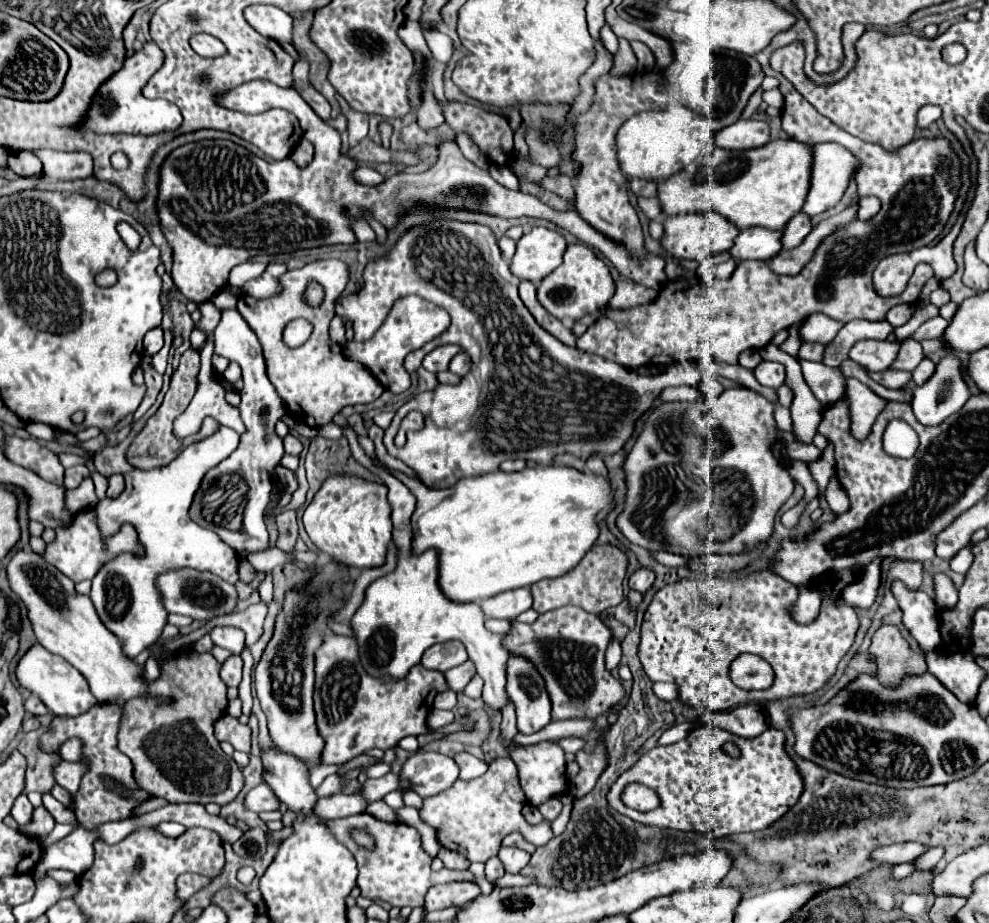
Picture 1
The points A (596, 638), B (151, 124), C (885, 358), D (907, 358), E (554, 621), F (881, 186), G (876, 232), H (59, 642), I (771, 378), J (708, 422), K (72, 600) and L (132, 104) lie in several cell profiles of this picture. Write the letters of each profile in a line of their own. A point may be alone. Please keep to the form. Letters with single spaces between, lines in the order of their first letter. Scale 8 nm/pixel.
A E
B L
C
D
F G
H K
I
J

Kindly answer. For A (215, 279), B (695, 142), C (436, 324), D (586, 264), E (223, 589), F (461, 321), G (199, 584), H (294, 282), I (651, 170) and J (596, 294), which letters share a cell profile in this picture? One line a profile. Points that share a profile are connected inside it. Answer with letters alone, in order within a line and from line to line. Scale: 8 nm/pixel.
A
B I
C
D J
E G
F
H

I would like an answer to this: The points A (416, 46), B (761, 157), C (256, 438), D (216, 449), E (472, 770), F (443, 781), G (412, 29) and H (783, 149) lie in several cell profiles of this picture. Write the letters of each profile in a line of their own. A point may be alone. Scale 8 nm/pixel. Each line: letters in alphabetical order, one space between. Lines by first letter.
A G
B H
C
D
E
F

